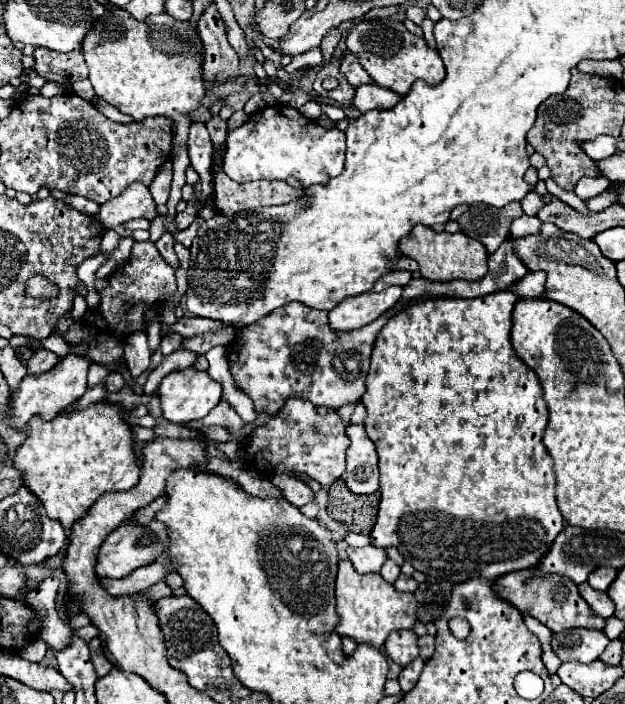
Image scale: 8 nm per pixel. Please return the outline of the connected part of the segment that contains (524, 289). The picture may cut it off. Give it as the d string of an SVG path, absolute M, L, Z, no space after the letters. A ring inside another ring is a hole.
M527 273L519 283L515 283L515 287L509 287L509 291L513 291L521 299L539 299L543 297L543 283L543 273Z

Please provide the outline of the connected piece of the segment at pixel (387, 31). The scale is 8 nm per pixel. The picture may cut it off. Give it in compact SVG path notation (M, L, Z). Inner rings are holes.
M383 17L383 19L363 19L355 23L355 27L349 31L347 39L347 49L357 53L359 63L363 69L371 75L371 79L387 87L391 91L399 91L399 95L407 95L409 87L417 81L423 79L429 85L437 85L445 79L445 67L439 57L439 53L425 43L423 37L417 37L409 33L403 25L403 21L395 17Z

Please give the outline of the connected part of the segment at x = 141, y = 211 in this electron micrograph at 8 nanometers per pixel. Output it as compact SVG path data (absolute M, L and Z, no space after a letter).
M131 183L121 195L101 205L95 217L103 223L105 229L115 229L117 225L135 217L145 217L151 221L157 217L157 211L149 189L143 183Z

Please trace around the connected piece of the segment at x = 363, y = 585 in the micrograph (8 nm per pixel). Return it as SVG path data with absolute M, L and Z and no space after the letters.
M345 559L339 563L337 573L337 613L341 617L339 625L335 627L339 635L347 635L357 643L381 649L391 631L413 627L413 623L417 621L417 603L413 593L395 591L395 587L387 583L379 573L359 575L351 567L351 561Z

